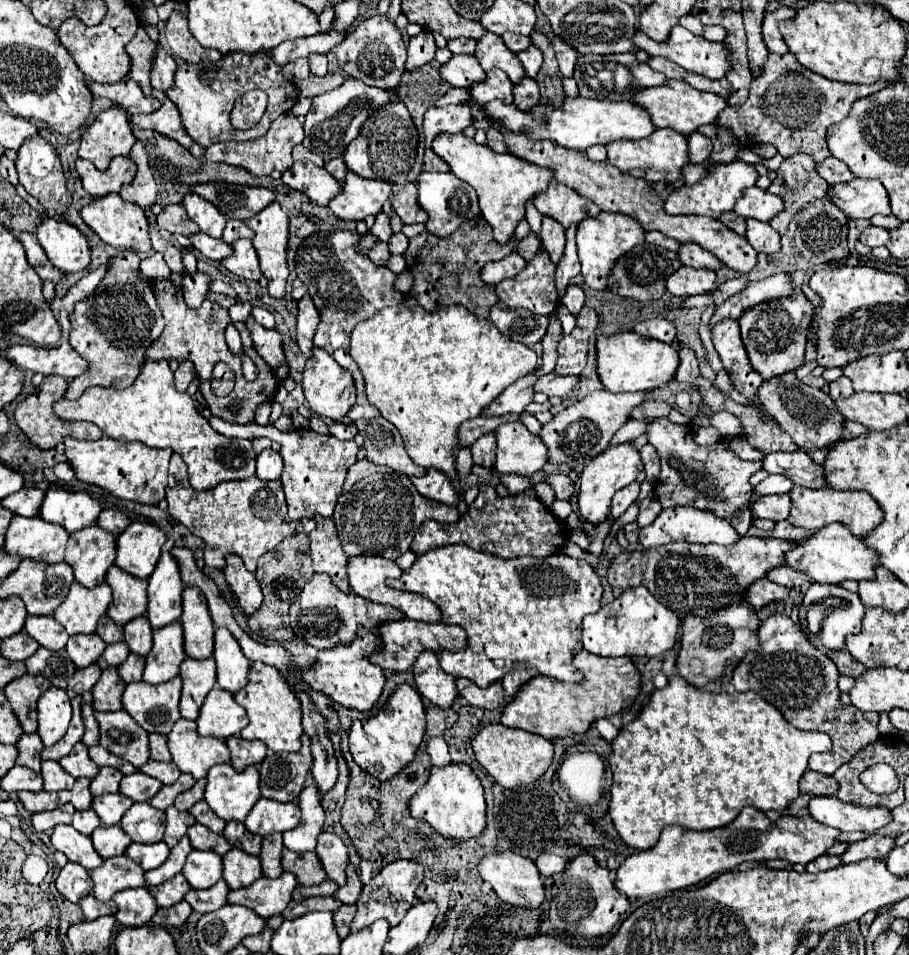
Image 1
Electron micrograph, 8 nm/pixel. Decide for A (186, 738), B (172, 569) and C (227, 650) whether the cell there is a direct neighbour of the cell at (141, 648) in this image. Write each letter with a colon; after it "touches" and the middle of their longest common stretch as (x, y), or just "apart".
A: apart
B: touches (149, 622)
C: apart

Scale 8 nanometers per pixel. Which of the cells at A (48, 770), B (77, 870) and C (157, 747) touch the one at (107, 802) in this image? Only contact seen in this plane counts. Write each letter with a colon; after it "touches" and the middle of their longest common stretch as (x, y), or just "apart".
A: apart
B: apart
C: apart

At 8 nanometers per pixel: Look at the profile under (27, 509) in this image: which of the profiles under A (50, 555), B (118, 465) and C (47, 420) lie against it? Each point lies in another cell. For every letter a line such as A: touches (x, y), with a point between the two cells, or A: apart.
A: touches (26, 516)
B: apart
C: apart

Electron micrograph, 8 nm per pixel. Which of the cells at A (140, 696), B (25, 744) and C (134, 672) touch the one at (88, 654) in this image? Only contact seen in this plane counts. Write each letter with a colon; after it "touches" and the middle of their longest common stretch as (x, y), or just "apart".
A: apart
B: apart
C: apart

